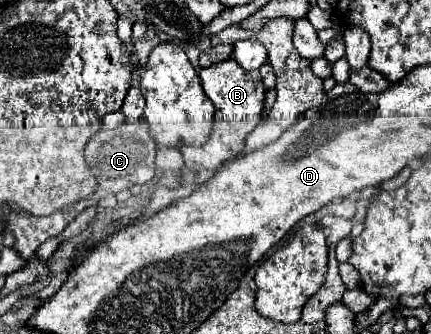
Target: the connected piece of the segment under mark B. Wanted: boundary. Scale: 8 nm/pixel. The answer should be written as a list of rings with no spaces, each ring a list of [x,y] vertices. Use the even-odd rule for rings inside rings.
[[[234,59],[216,63],[212,67],[206,67],[200,71],[202,87],[208,99],[214,103],[216,109],[216,121],[210,139],[202,147],[180,147],[180,153],[184,155],[186,167],[192,171],[198,171],[200,167],[206,167],[210,171],[216,171],[230,159],[238,157],[244,149],[246,135],[260,123],[262,107],[264,107],[264,95],[266,87],[260,79],[258,71],[244,71]]]

